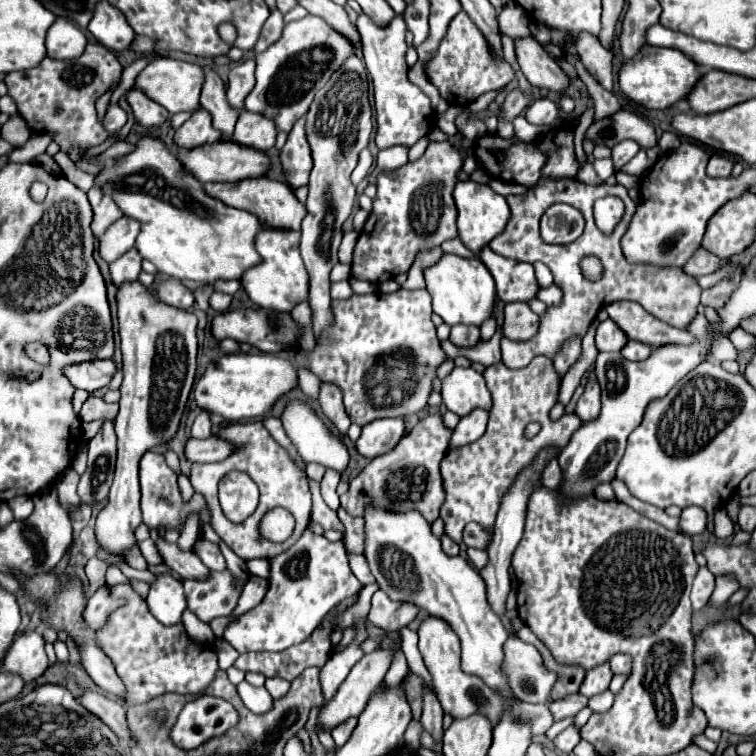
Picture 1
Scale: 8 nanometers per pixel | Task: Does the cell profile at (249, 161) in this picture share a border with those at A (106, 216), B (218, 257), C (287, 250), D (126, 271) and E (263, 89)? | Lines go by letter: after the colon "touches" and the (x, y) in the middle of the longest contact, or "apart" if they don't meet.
A: apart
B: touches (188, 169)
C: apart
D: apart
E: apart

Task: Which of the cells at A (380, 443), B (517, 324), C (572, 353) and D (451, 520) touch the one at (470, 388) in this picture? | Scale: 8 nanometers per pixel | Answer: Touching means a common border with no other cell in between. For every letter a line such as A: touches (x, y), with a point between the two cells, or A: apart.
A: apart
B: apart
C: apart
D: touches (489, 391)

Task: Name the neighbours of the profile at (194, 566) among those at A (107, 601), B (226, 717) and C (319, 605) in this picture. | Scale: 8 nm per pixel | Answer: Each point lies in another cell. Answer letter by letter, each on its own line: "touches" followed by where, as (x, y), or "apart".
A: apart
B: apart
C: apart

